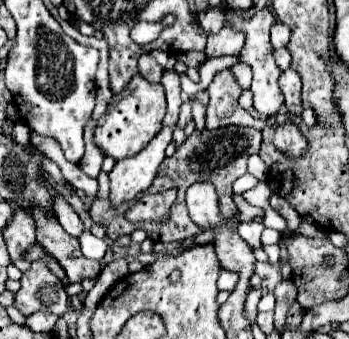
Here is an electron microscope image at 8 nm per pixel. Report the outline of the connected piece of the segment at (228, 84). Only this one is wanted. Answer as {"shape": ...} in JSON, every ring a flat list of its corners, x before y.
{"shape":[[230,70,220,72,208,88,210,102,206,108,204,130,216,130,224,126,250,126,262,130,266,120,252,118,244,108,238,106,238,84]]}

